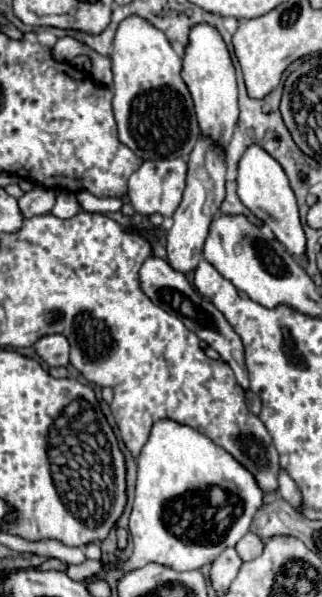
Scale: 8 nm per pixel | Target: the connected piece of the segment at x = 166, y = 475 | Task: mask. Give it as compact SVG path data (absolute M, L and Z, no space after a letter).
M158 421L138 457L136 493L128 525L132 535L132 555L125 561L118 559L116 567L119 563L120 569L130 571L144 567L146 563L160 563L176 571L190 571L210 565L224 549L234 547L248 533L252 517L262 505L262 497L264 493L256 485L252 473L206 435L176 421Z

